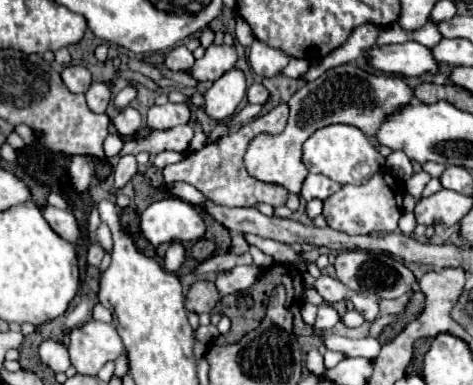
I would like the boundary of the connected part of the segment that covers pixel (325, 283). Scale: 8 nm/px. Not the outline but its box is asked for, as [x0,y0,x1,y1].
[303,272,349,304]

